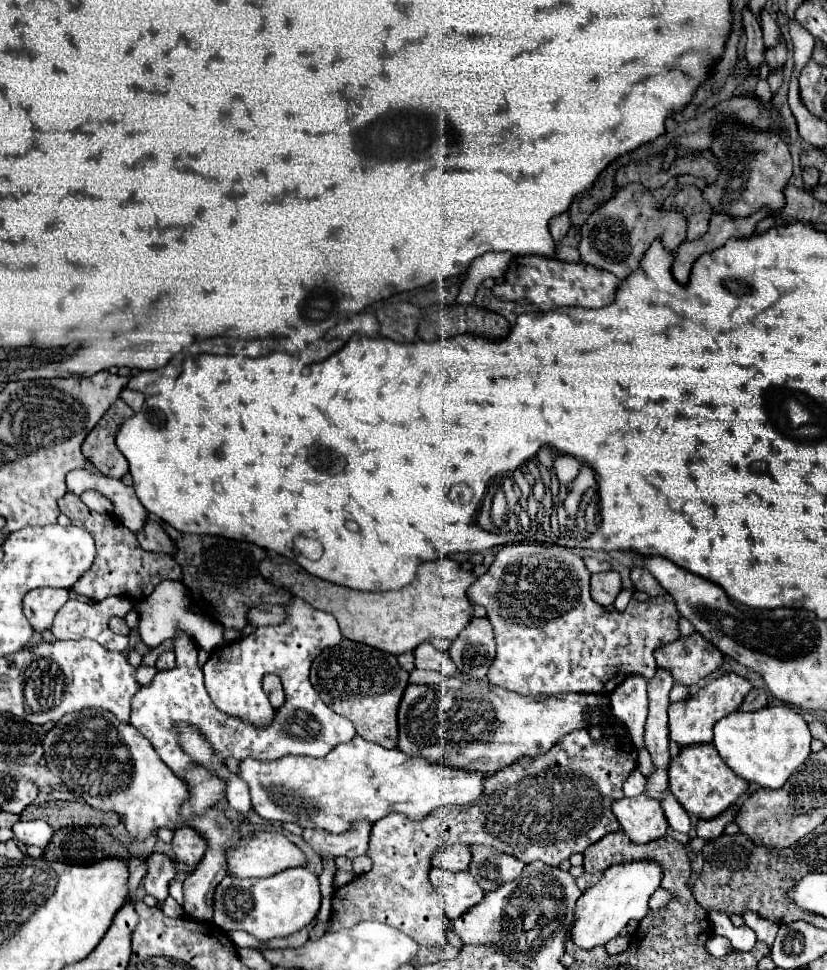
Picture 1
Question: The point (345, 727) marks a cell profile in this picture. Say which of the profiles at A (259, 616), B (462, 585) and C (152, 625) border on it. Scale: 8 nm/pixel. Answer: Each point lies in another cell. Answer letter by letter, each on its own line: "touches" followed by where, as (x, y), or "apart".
A: touches (275, 624)
B: touches (321, 610)
C: touches (189, 637)

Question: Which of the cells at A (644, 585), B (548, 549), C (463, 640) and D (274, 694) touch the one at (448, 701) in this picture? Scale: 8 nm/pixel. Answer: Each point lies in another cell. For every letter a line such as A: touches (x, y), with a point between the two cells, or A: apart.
A: apart
B: touches (542, 695)
C: touches (474, 679)
D: apart

